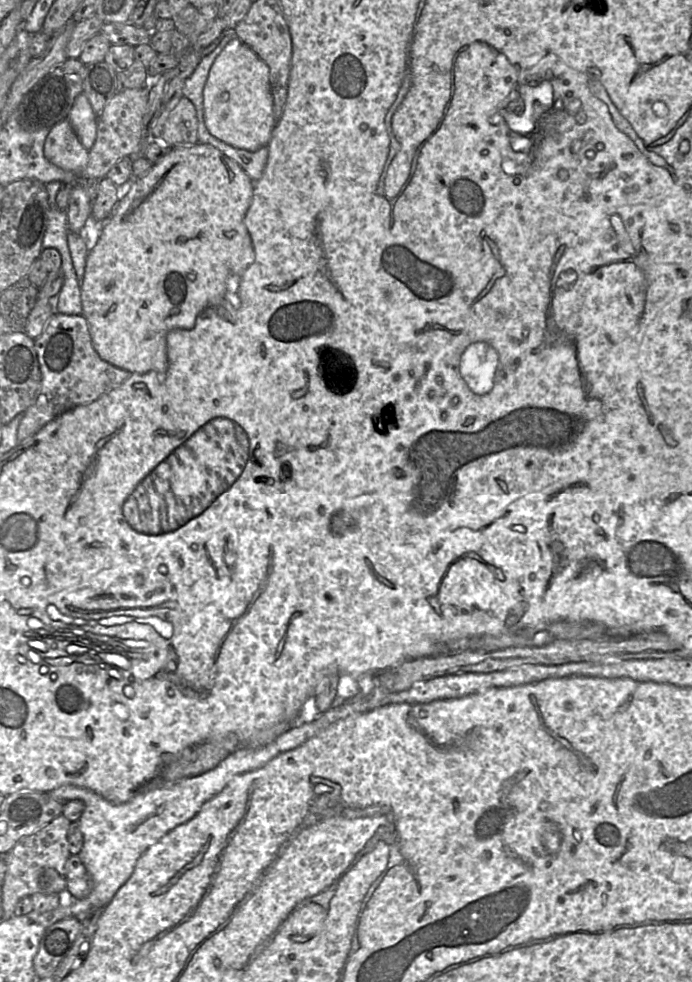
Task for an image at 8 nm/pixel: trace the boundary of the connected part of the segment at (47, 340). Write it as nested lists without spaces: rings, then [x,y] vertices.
[[[53,315],[44,332],[35,339],[35,349],[42,377],[41,391],[35,404],[24,413],[19,425],[19,444],[62,413],[117,388],[132,374],[99,357],[92,345],[88,322],[83,315]]]

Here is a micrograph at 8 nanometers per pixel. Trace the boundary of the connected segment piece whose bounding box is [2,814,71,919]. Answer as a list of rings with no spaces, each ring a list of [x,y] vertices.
[[[60,814],[50,823],[21,838],[6,856],[6,875],[2,886],[3,919],[14,916],[19,901],[36,893],[60,894],[66,889],[66,862],[70,857],[68,830],[70,821]]]

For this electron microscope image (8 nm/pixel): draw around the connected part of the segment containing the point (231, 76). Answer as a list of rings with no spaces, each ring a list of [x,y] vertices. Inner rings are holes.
[[[238,37],[230,40],[213,62],[203,91],[203,116],[208,131],[219,140],[239,149],[256,151],[268,146],[276,124],[269,68]]]

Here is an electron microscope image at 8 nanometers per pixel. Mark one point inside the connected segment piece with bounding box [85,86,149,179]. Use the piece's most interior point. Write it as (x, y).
(120, 124)

